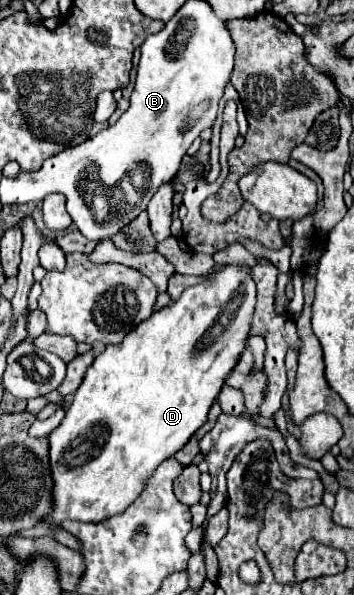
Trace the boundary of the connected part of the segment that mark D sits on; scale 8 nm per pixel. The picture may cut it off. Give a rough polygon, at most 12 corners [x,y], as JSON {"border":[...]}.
{"border":[[227,265],[107,345],[49,439],[103,521],[205,423],[255,283]]}

